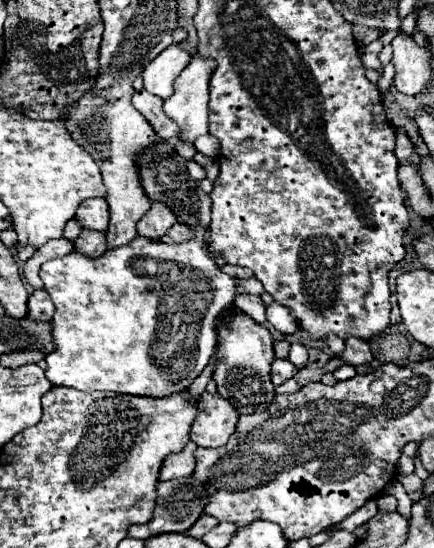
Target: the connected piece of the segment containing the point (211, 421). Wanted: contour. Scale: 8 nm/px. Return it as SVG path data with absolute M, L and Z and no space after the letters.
M203 392L199 398L199 414L191 426L191 440L205 448L225 446L235 432L237 418L235 408L227 400L219 394L211 396Z

